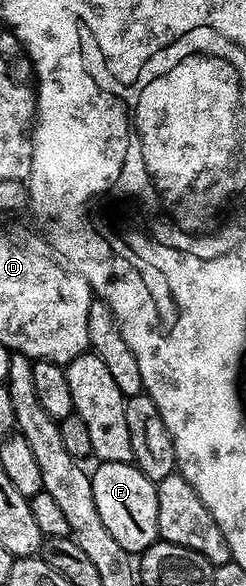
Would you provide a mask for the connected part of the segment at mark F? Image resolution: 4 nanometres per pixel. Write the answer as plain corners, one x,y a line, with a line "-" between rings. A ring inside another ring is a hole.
99,462
90,473
93,486
93,502
97,502
97,514
105,522
105,530
113,534
113,539
126,552
141,554
150,544
159,539
157,530
157,490
156,481
145,478
134,463

